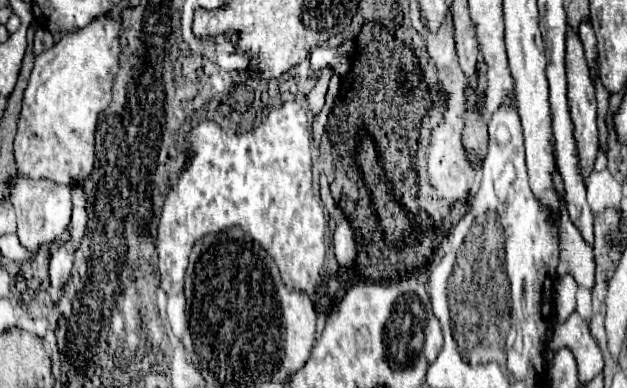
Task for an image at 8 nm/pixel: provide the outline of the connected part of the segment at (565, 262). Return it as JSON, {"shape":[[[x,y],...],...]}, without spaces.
{"shape":[[[562,206],[560,212],[560,236],[559,236],[559,264],[557,275],[562,278],[564,274],[572,274],[582,288],[594,286],[594,256],[592,246],[586,244],[580,236],[580,232],[572,226],[568,220],[566,208]]]}

